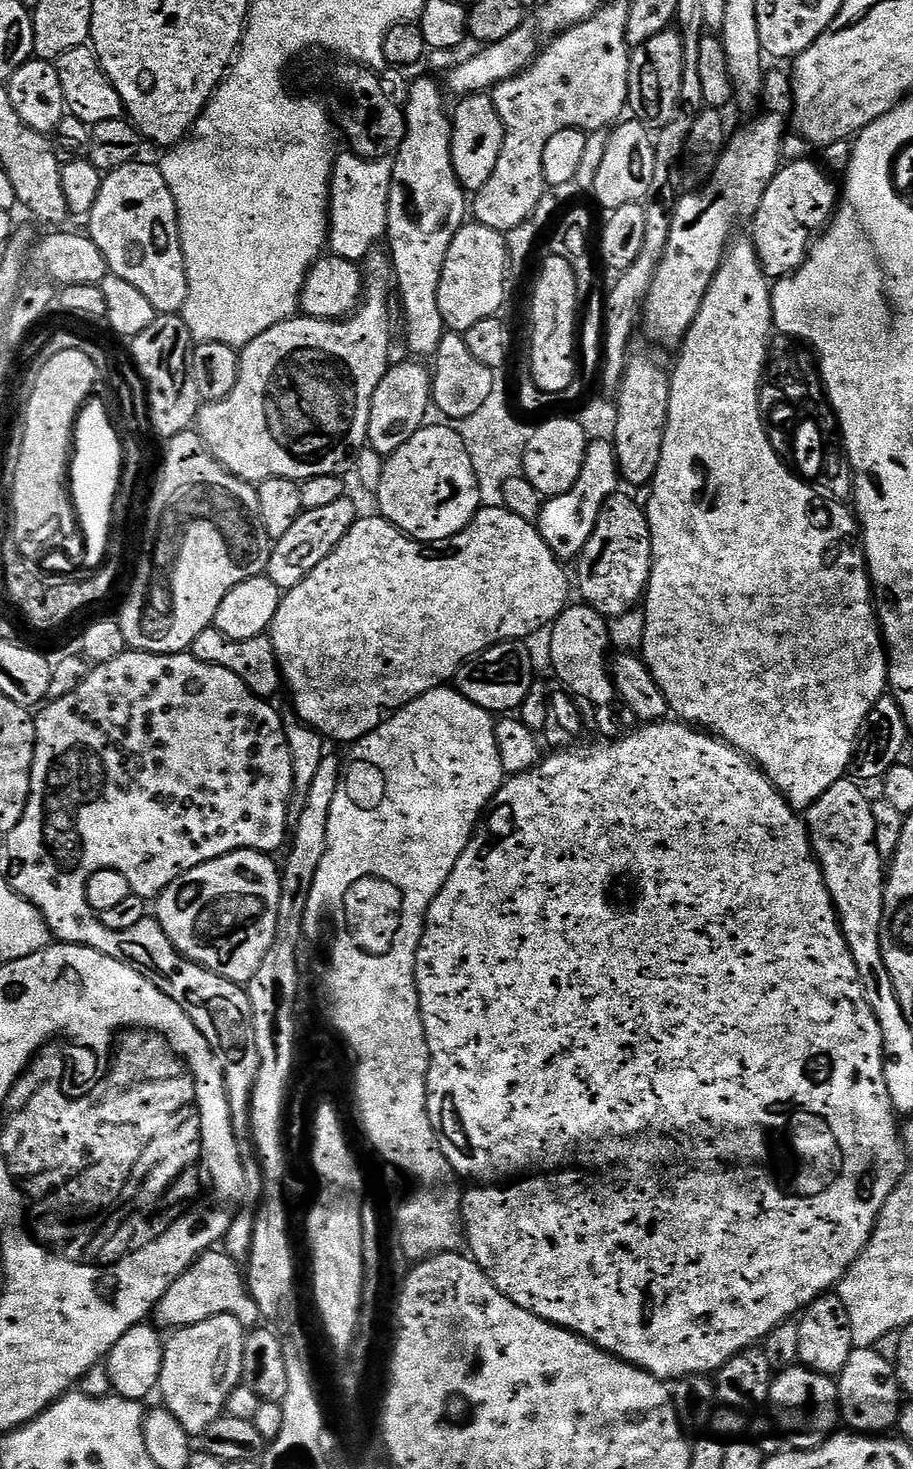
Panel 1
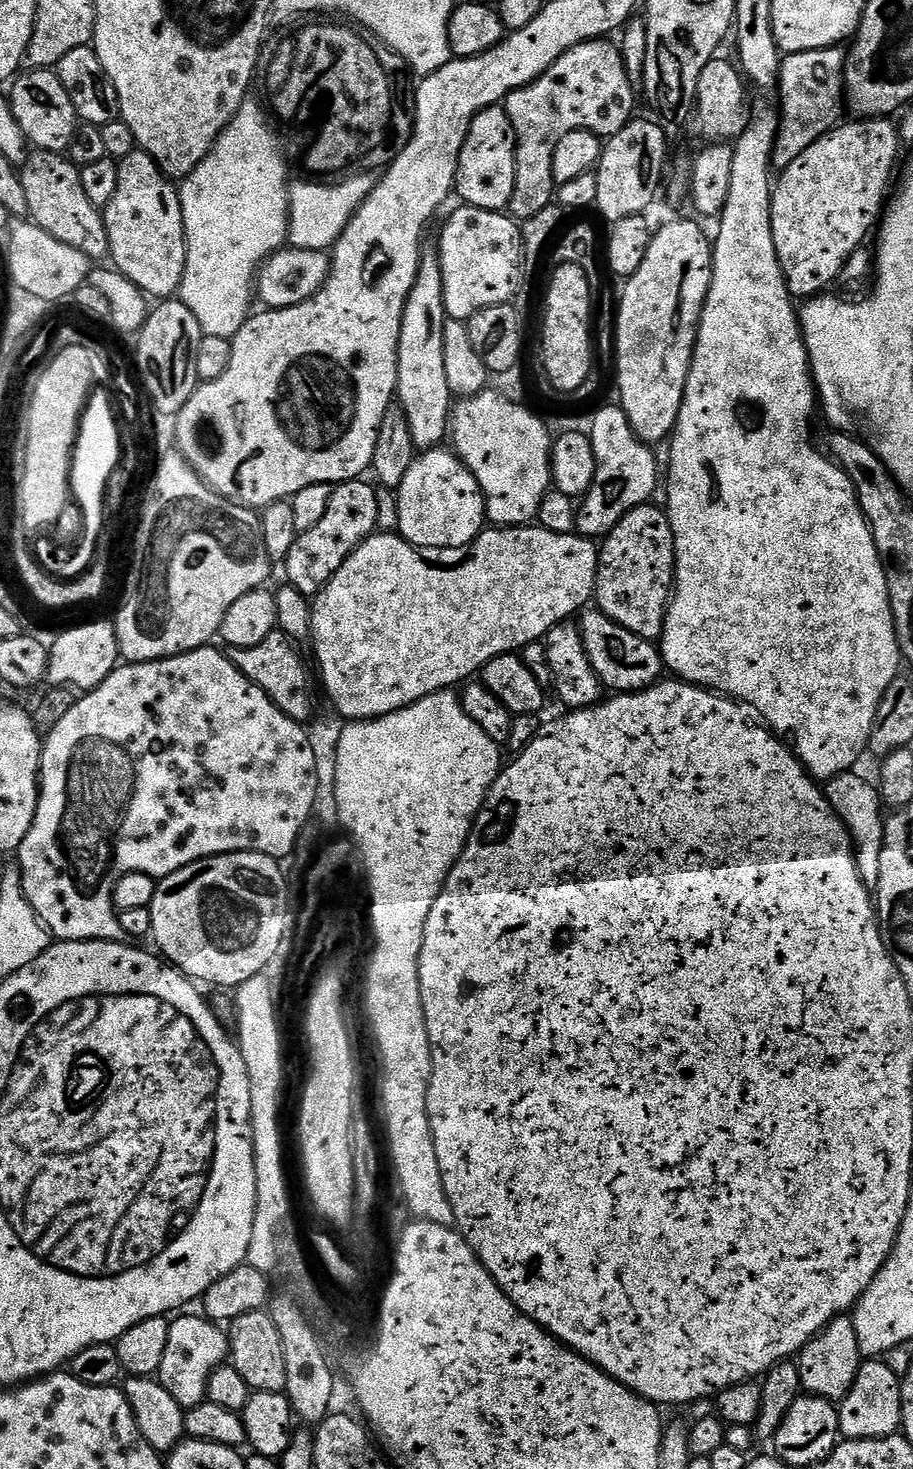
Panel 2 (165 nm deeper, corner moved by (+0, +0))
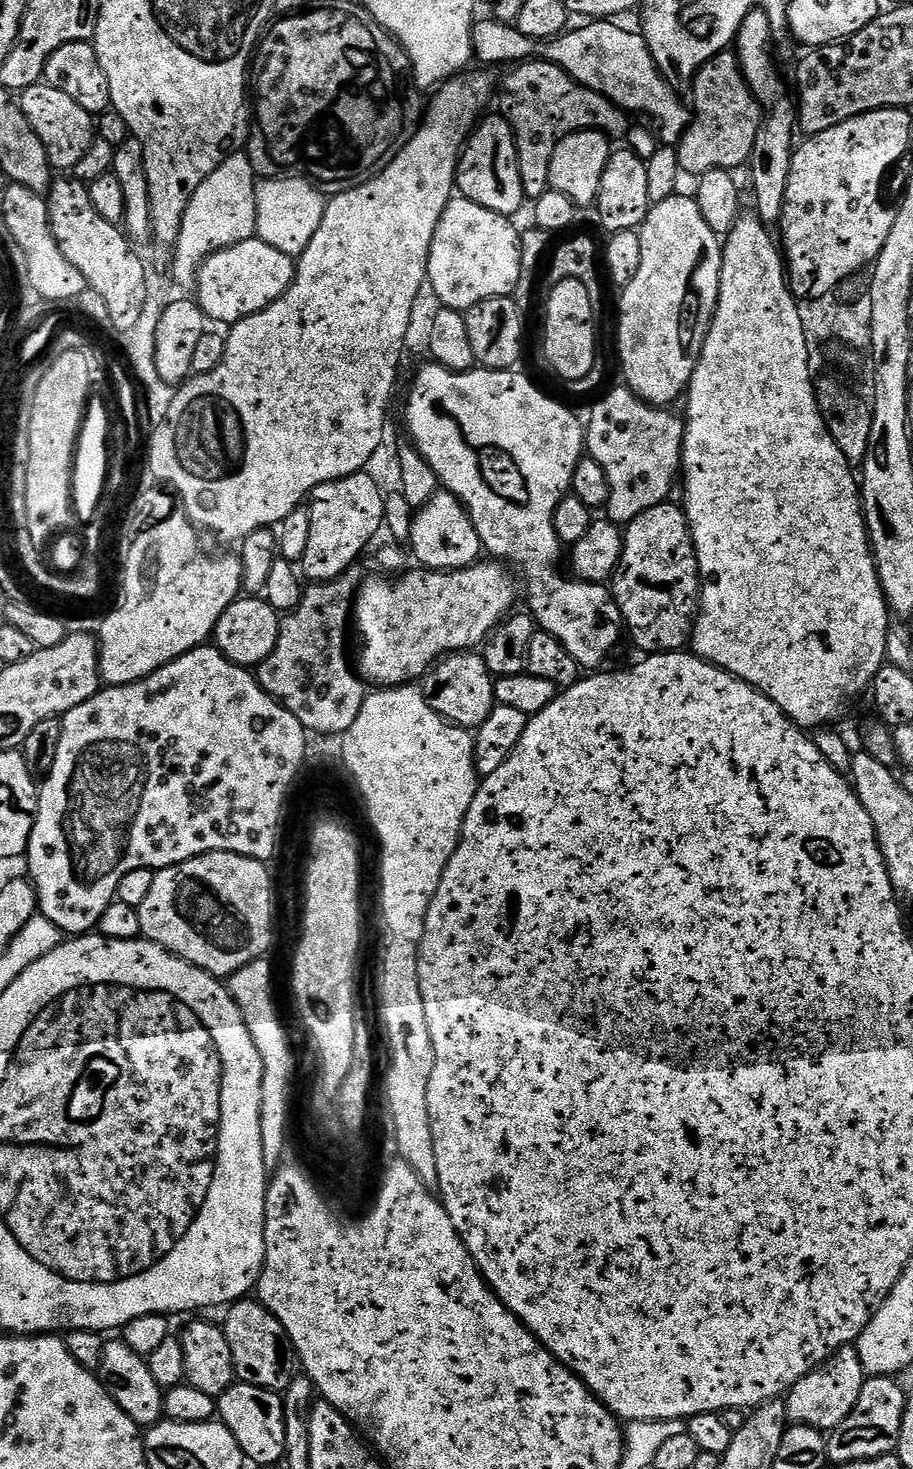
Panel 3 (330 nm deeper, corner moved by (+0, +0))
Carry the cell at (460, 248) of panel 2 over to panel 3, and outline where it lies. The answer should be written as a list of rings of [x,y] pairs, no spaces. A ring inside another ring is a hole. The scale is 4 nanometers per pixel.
[[[454,198],[446,206],[438,226],[434,230],[434,238],[430,242],[430,258],[428,259],[428,279],[430,292],[440,299],[445,308],[453,308],[455,312],[467,312],[478,302],[486,302],[490,298],[512,296],[518,286],[522,254],[520,253],[521,229],[512,225],[509,217],[498,214],[494,210],[486,210],[486,206],[478,206],[478,202]]]

